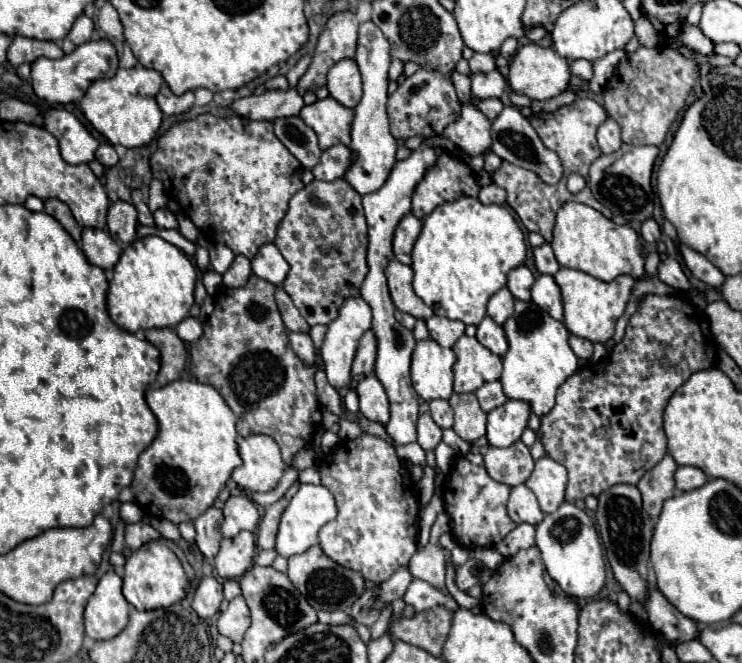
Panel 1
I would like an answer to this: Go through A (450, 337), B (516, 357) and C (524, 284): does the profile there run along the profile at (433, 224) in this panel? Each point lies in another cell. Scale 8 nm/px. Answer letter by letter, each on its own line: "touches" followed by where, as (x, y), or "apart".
A: touches (450, 319)
B: apart
C: touches (509, 271)

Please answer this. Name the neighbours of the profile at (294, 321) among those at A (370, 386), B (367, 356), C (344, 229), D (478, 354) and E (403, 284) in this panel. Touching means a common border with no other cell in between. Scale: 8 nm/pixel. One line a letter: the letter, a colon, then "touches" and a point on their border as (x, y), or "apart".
A: apart
B: apart
C: touches (295, 306)
D: apart
E: apart

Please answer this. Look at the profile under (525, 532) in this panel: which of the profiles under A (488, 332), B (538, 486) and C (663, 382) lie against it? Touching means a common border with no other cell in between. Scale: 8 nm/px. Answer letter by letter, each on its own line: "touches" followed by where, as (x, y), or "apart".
A: apart
B: apart
C: apart

